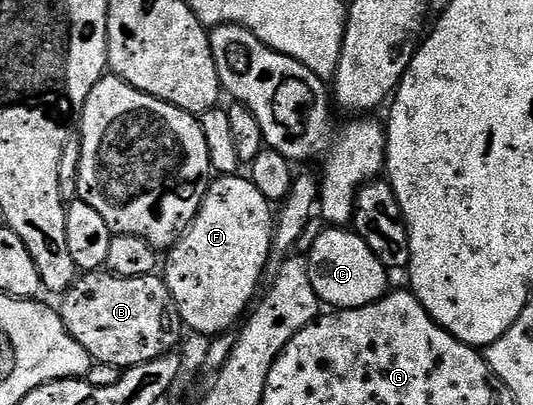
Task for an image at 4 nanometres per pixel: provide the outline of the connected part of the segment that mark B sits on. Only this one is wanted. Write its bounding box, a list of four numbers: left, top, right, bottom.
[59,269,185,369]

